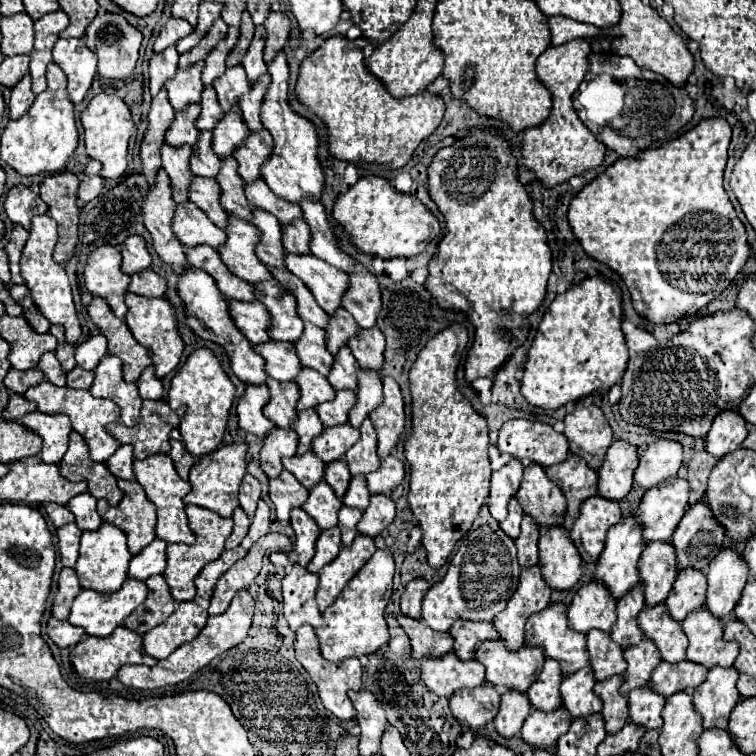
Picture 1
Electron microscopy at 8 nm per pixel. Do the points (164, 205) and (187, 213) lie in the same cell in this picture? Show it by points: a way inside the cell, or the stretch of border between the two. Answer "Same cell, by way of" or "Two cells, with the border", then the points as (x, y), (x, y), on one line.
Two cells, with the border (176, 205), (175, 217), (172, 219), (173, 232), (175, 232), (175, 234), (177, 235), (179, 242), (186, 245), (186, 248)

